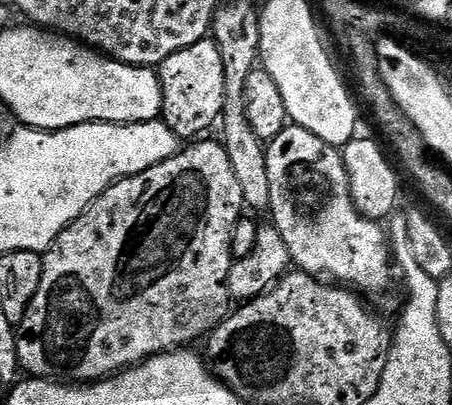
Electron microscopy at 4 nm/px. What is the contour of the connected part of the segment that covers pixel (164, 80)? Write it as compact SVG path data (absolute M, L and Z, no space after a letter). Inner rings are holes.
M204 39L185 47L158 66L159 82L163 88L162 120L183 139L195 139L223 115L225 103L225 67L219 44ZM191 137L191 138L187 138Z

